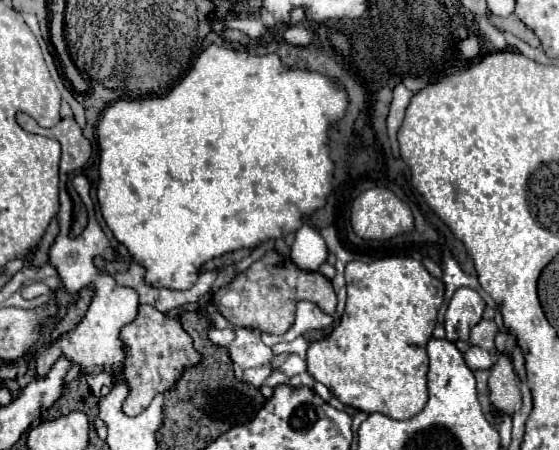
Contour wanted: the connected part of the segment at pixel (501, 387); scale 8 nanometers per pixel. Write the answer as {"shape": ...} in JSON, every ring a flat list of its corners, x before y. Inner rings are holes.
{"shape":[[501,352,497,356,495,366,491,368,489,376,489,400,491,404,503,412,503,414,513,414,515,410,521,408,521,392,519,392,519,380,513,370,511,356,507,352]]}

